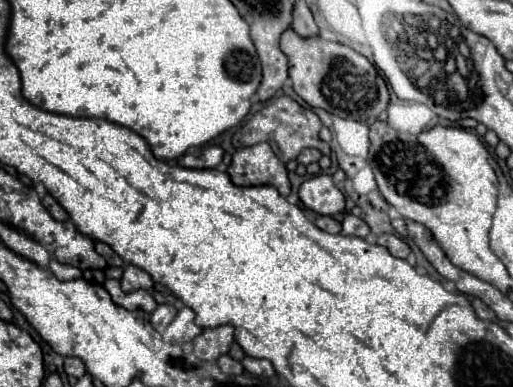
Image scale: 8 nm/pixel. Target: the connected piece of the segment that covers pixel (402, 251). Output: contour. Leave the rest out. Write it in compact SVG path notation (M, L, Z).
M380 235L378 237L378 245L386 247L398 259L406 259L410 255L410 247L396 235Z

